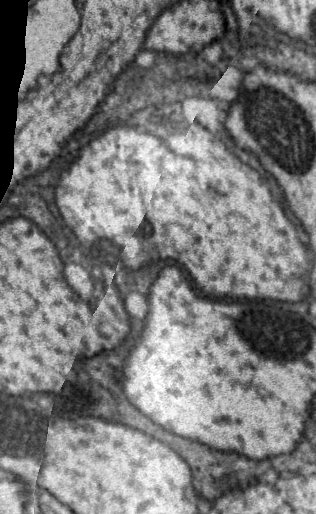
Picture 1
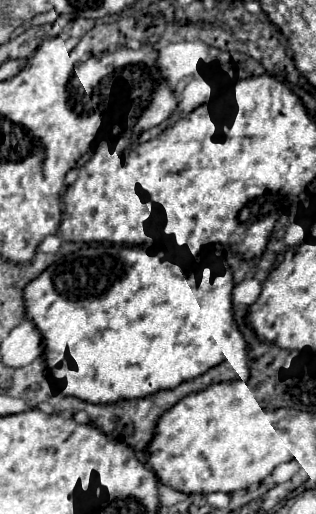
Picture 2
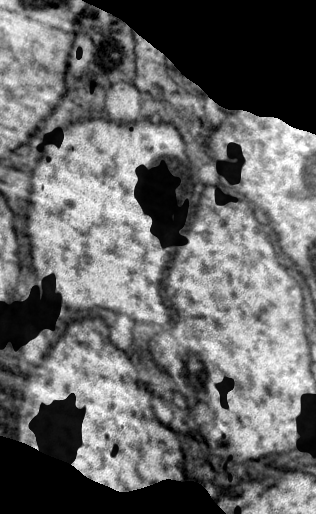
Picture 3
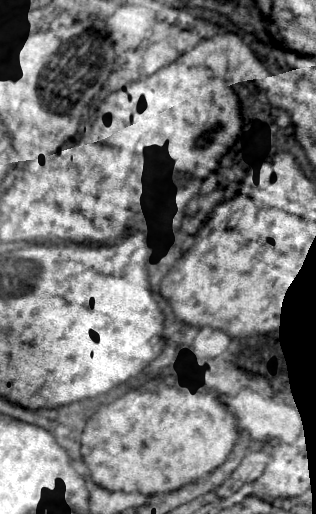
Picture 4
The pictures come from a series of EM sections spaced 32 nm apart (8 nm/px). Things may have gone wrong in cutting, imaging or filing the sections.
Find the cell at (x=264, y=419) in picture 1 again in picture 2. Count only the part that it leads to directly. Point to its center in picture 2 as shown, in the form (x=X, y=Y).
(x=116, y=324)

